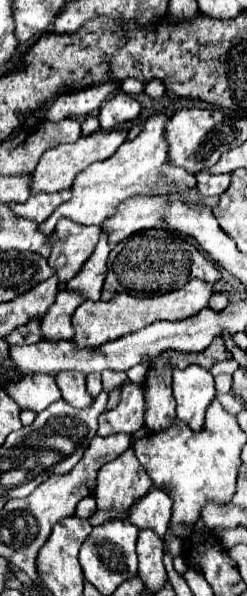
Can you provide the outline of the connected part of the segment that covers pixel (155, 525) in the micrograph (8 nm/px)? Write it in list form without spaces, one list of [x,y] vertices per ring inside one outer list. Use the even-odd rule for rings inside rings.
[[[159,488],[149,490],[125,512],[127,522],[135,524],[137,528],[151,528],[161,538],[167,532],[169,518],[171,518],[171,498]]]

